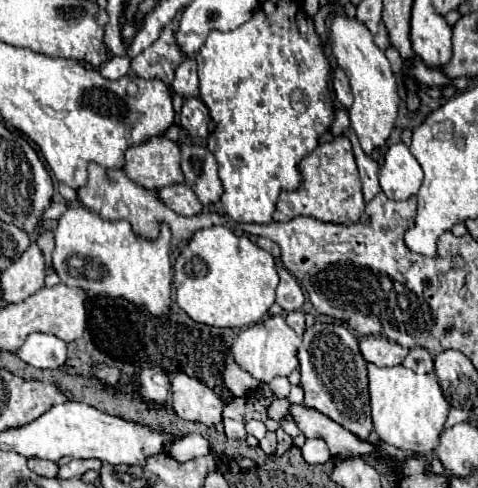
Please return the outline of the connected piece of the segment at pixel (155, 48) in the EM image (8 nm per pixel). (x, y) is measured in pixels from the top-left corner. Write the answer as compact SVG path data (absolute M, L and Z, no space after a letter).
M183 9L177 13L177 17L163 27L161 37L157 43L153 43L149 49L145 49L141 55L137 55L131 61L131 69L141 79L159 79L167 87L171 87L171 81L175 77L175 69L187 59L185 53L181 53L181 47L177 45L177 21L181 19Z

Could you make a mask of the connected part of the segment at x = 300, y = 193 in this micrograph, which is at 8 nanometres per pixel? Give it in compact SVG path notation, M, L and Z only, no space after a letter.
M345 135L319 145L311 155L307 155L301 161L301 173L303 173L301 187L295 191L283 191L279 195L277 211L273 215L275 221L289 221L299 215L315 217L329 223L343 223L343 225L351 225L359 221L365 209L365 201L361 195L361 181L353 159L351 143Z

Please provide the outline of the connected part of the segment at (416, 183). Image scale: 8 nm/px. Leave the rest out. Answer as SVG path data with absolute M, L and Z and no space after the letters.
M395 143L385 153L385 163L379 171L379 183L389 199L407 199L417 193L423 181L423 171L405 143Z

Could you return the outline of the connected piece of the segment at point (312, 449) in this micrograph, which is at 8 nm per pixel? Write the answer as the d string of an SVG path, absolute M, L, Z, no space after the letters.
M307 439L305 445L301 447L301 453L303 453L303 459L311 465L315 463L327 463L331 459L331 453L329 453L329 447L325 445L325 441L321 439Z

